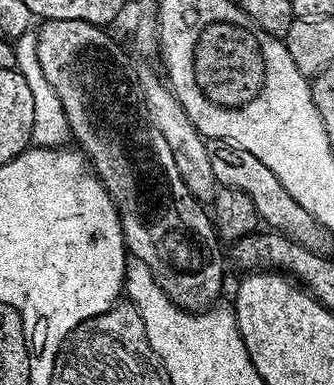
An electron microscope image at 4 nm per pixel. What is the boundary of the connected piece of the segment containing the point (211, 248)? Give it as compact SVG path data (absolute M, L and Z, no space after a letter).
M43 20L36 32L40 67L44 67L44 76L56 87L56 95L60 95L64 115L68 115L71 138L75 142L78 140L77 148L86 154L86 160L93 165L118 209L129 256L146 264L162 284L163 291L181 309L201 313L211 308L222 293L222 280L226 277L227 262L224 253L218 250L220 238L207 206L190 192L184 179L180 179L168 142L156 131L146 112L146 102L138 88L138 75L135 66L130 66L129 55L106 34L109 32L103 26L87 21Z

